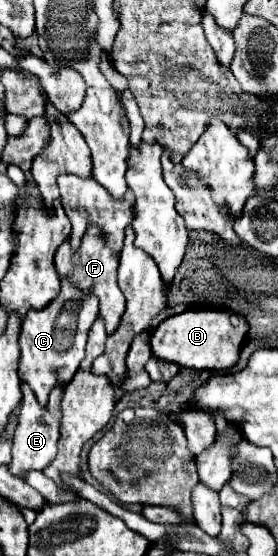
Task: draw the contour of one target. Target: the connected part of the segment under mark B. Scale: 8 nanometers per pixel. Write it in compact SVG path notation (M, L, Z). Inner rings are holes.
M186 310L164 320L150 338L152 354L160 360L168 360L192 370L224 370L232 368L248 334L248 322L242 314L228 310Z

